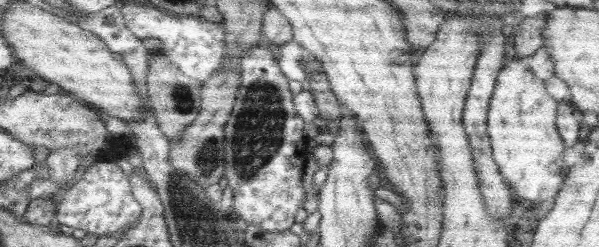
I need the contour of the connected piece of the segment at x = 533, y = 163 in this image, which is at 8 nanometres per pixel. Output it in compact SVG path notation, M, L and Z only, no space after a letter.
M509 60L504 62L497 81L495 83L495 92L491 94L491 102L489 102L489 112L487 113L486 131L491 138L491 148L493 160L498 166L504 181L513 190L513 194L521 201L531 204L548 204L551 196L554 196L558 188L562 185L563 178L567 176L569 166L563 162L563 152L565 146L573 146L579 138L579 124L573 116L573 108L569 104L559 104L557 110L557 102L545 92L545 82L535 78L531 74L531 70L523 60Z

